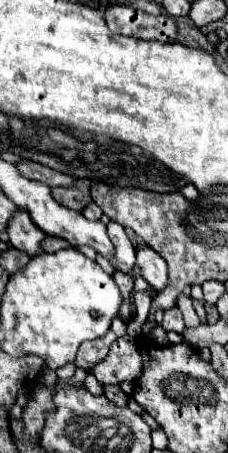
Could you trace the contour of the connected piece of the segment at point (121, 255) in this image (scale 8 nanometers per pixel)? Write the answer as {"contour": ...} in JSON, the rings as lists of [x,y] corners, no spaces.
{"contour":[[[109,222],[107,224],[107,234],[115,246],[115,260],[113,266],[117,266],[117,270],[131,274],[133,272],[133,264],[135,264],[135,246],[131,244],[129,236],[125,234],[125,228],[121,224]]]}

